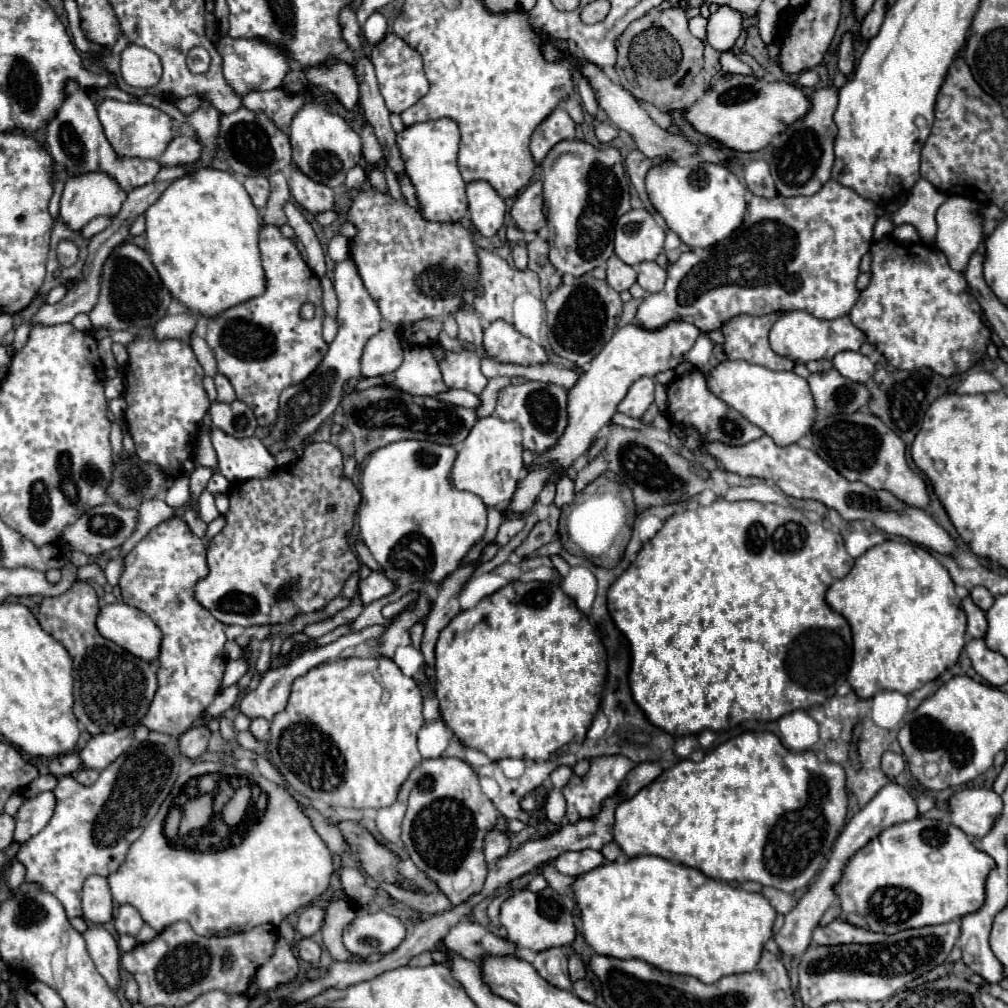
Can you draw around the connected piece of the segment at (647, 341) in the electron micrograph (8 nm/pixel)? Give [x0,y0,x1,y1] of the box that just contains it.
[505,321,701,517]

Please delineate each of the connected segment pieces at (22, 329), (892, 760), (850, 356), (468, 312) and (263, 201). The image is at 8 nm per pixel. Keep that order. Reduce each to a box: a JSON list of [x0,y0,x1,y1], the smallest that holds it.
[[13,323,29,351],[881,751,905,779],[833,351,875,383],[455,309,483,347],[243,177,269,209]]

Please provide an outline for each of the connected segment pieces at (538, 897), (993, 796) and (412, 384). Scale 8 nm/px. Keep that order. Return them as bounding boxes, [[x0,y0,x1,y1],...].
[[499,887,577,951],[949,787,1003,837],[355,345,449,395]]

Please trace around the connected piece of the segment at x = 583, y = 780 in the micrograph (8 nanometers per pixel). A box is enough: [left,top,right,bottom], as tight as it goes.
[563,755,633,823]

